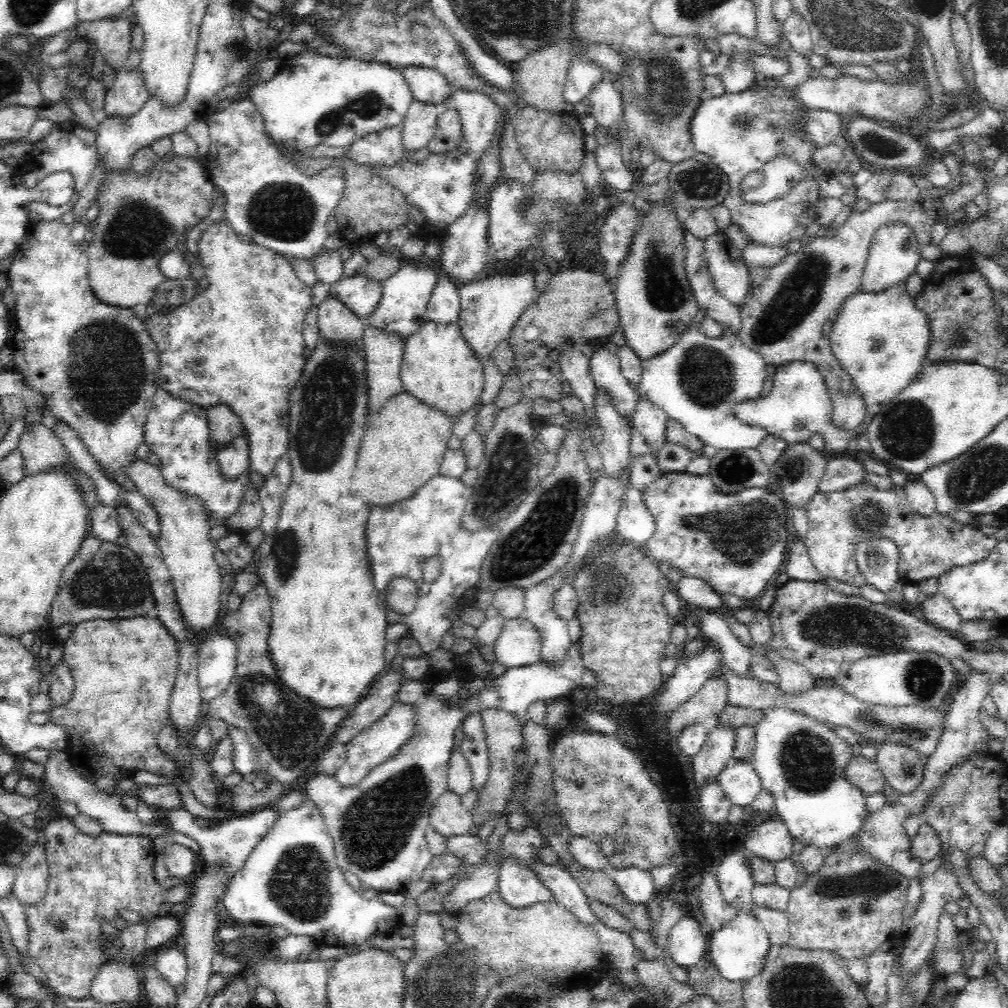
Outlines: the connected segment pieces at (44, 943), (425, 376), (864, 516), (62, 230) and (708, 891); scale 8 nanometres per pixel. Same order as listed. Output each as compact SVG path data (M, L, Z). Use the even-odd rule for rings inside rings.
M58 820L48 824L46 830L42 830L42 834L46 840L44 848L46 848L48 870L50 870L50 886L46 898L38 906L24 908L28 930L30 930L28 954L32 962L36 962L38 968L46 974L46 988L56 992L56 996L86 1000L90 996L90 986L96 972L110 958L104 954L106 940L100 924L120 916L120 910L128 910L128 908L138 912L144 920L152 920L156 914L162 914L168 908L166 892L158 890L158 880L154 878L154 864L156 864L154 860L158 852L154 848L154 840L148 840L144 836L104 832L102 836L90 838L78 832L74 822L68 820Z
M426 322L414 332L406 342L404 362L400 368L400 378L404 390L414 394L420 402L458 418L466 408L480 402L480 392L484 390L484 364L476 354L472 344L462 336L458 322L438 324Z
M856 484L848 490L842 492L832 492L832 494L820 494L816 492L814 498L810 498L810 506L808 506L808 532L804 536L804 544L808 548L808 556L812 560L812 566L816 568L816 572L820 574L820 578L836 578L836 580L844 580L848 584L854 584L856 588L860 588L862 584L866 584L862 580L862 576L858 574L858 562L856 562L856 544L862 538L870 538L870 536L884 536L896 542L896 546L900 548L900 580L904 580L906 584L914 582L920 584L922 580L928 578L936 578L940 580L940 576L944 576L946 572L952 572L952 568L962 568L962 566L970 566L982 558L986 558L992 548L998 544L998 540L994 540L994 536L986 536L984 532L980 532L980 528L976 526L962 526L960 522L952 520L952 516L940 516L940 514L932 514L932 516L922 516L916 514L906 498L906 488L902 486L894 486L894 488L884 488L878 490L874 486L868 484Z
M62 218L58 220L34 220L34 224L30 224L28 236L24 240L24 248L18 248L12 256L12 264L8 268L8 280L10 280L10 290L14 294L14 340L10 342L12 348L12 370L20 372L24 378L24 388L42 394L42 398L46 400L48 408L52 410L52 414L56 416L56 420L64 420L72 430L78 432L78 436L82 438L82 442L86 444L88 452L94 456L94 460L98 460L98 464L102 466L102 470L108 476L122 476L124 480L128 480L128 468L136 462L136 452L138 446L144 442L144 428L148 422L148 414L152 410L154 404L154 396L160 390L160 352L156 342L150 338L150 332L144 326L144 320L140 320L132 308L122 308L122 306L112 306L112 304L102 304L92 288L90 288L90 280L88 280L88 252L80 248L80 244L76 244L76 240L72 238L72 228L68 224L62 222Z
M706 872L702 876L700 888L698 888L698 896L700 896L700 904L706 906L706 922L708 928L712 928L714 932L722 930L728 922L734 920L734 916L740 912L738 908L730 906L718 886L718 878L714 876L714 872Z

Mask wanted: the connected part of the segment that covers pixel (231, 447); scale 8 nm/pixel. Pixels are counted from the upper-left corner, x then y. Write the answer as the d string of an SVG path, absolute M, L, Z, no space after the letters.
M246 430L236 436L226 448L220 448L218 452L220 470L226 478L238 478L240 472L250 468L250 440Z

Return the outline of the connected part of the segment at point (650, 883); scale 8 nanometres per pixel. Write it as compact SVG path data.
M642 868L616 870L616 872L612 872L612 878L618 884L618 888L622 890L626 900L650 904L658 896L654 878L648 870L642 870Z

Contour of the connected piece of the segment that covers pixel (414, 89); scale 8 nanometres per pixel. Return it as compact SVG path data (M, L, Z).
M404 68L402 78L414 96L414 102L420 104L438 104L442 108L446 98L450 98L450 88L444 76L430 68Z

